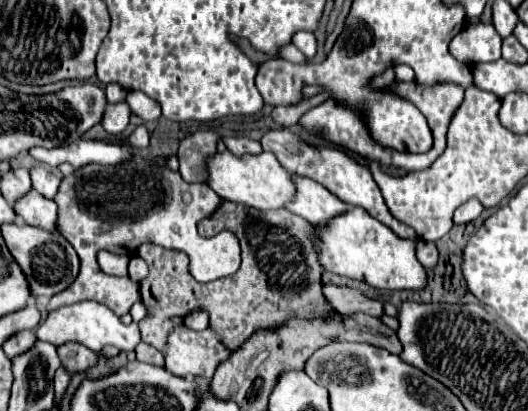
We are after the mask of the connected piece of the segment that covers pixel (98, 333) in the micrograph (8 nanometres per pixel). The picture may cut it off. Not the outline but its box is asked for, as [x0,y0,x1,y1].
[35,301,141,353]

